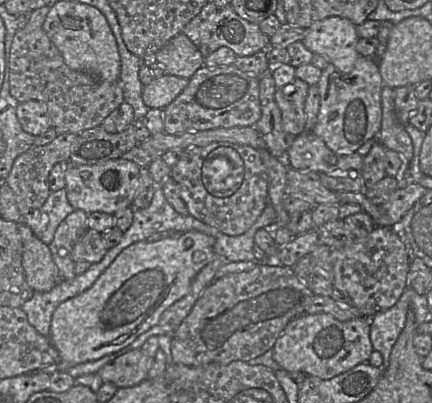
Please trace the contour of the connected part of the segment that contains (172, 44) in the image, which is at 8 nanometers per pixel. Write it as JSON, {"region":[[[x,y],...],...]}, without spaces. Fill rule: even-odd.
{"region":[[[179,33],[156,52],[156,59],[165,68],[166,74],[189,79],[204,65],[205,58],[185,34]]]}

